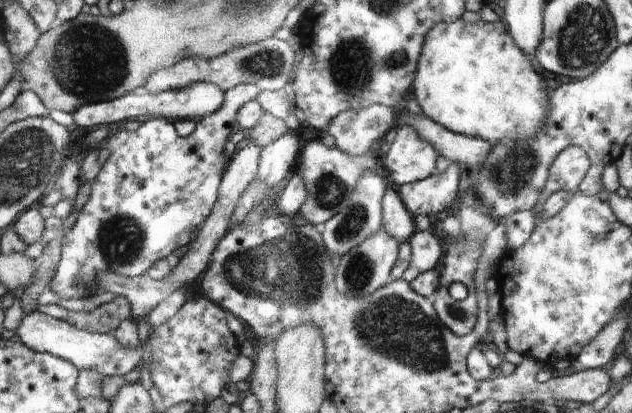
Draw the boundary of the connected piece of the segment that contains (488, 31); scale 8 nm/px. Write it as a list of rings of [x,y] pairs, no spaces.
[[[461,18],[452,23],[438,22],[426,34],[412,85],[426,117],[447,130],[496,145],[505,139],[533,138],[544,127],[550,113],[546,81],[515,44],[504,21],[467,24]]]

